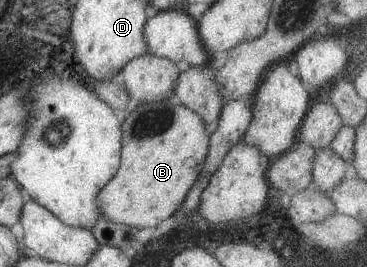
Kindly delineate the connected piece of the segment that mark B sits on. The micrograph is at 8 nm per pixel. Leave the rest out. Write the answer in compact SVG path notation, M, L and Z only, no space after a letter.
M143 103L122 123L117 174L99 191L102 216L111 222L143 229L157 227L175 215L202 171L210 143L203 117L180 103Z

